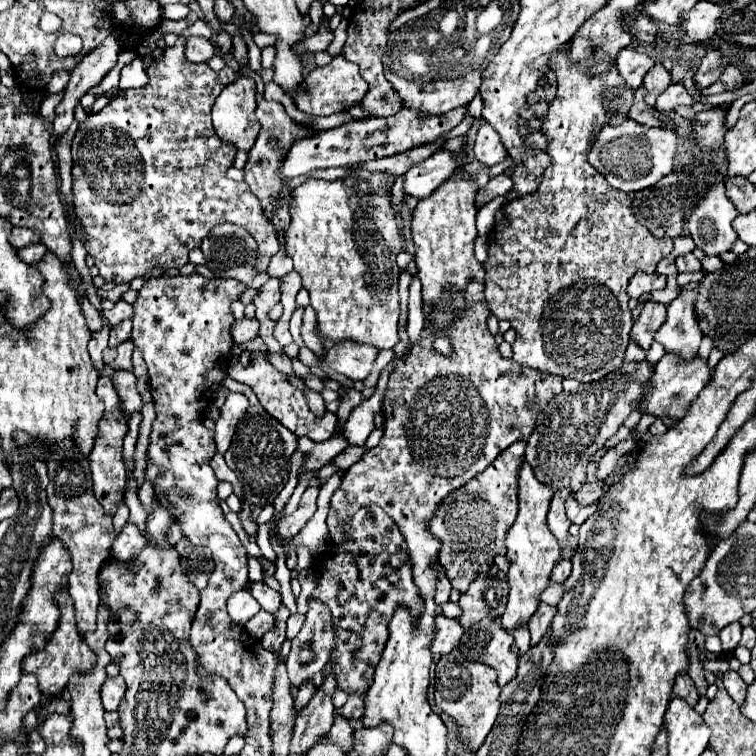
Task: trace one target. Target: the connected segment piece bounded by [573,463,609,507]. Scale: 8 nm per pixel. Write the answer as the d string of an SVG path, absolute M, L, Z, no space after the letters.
M589 463L589 467L587 467L587 479L585 479L583 487L573 493L573 497L577 499L577 503L579 503L581 507L585 507L585 505L597 501L597 499L603 497L605 491L609 489L607 483L595 479L595 471L597 471L597 463Z

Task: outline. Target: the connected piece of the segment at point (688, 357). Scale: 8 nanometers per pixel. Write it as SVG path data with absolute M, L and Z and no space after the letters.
M689 283L683 293L667 307L667 321L655 331L655 341L665 347L665 353L677 355L681 361L693 361L701 345L703 333L695 323L693 303L699 283Z

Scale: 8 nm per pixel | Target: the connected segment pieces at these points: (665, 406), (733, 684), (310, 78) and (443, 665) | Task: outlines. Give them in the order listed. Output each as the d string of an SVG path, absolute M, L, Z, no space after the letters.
M663 355L655 367L655 375L651 377L649 393L645 393L637 403L633 403L633 407L639 409L641 413L649 413L657 419L663 419L667 415L667 417L679 421L687 413L687 409L691 407L691 403L699 395L699 391L707 385L707 381L709 381L709 367L707 367L707 361L703 361L701 357L695 363L687 363L687 367L675 367L675 363L671 363L671 359L667 359L667 355Z
M727 671L723 675L723 683L725 683L725 689L731 695L731 699L737 705L741 705L745 701L745 691L747 691L747 683L741 679L741 675L735 671Z
M341 55L335 57L329 65L325 67L315 67L301 83L301 87L305 89L303 95L297 95L293 99L295 107L307 115L333 115L339 111L349 109L351 105L355 105L357 101L363 99L363 95L367 93L367 83L363 81L359 67L347 59L343 59Z
M459 649L441 657L435 665L435 705L457 721L459 741L463 741L471 753L481 747L499 715L499 693L501 687L497 685L493 667L463 659Z

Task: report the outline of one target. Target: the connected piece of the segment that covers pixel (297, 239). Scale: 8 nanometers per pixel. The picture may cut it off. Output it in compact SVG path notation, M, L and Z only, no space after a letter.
M351 171L341 181L309 179L293 189L291 225L285 235L285 251L293 259L295 271L301 275L301 287L309 291L311 307L317 313L317 333L333 343L355 341L377 349L391 349L397 341L399 321L399 265L395 263L401 251L401 237L395 211L389 203L387 189L389 173Z

